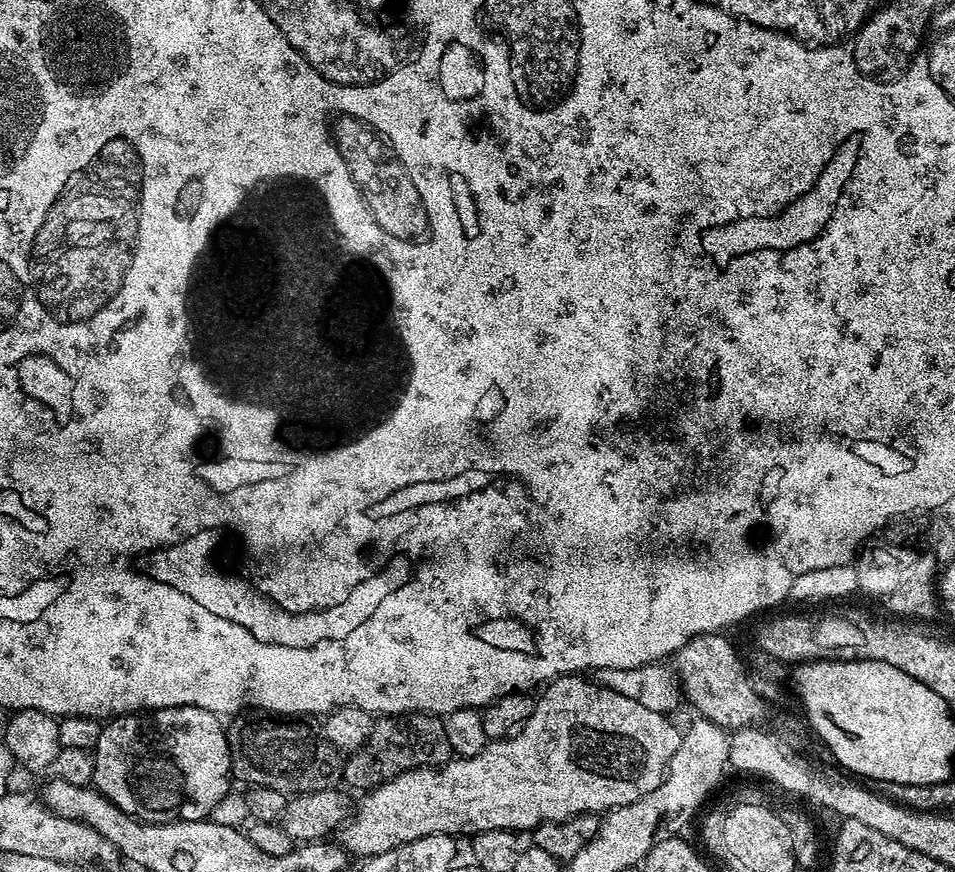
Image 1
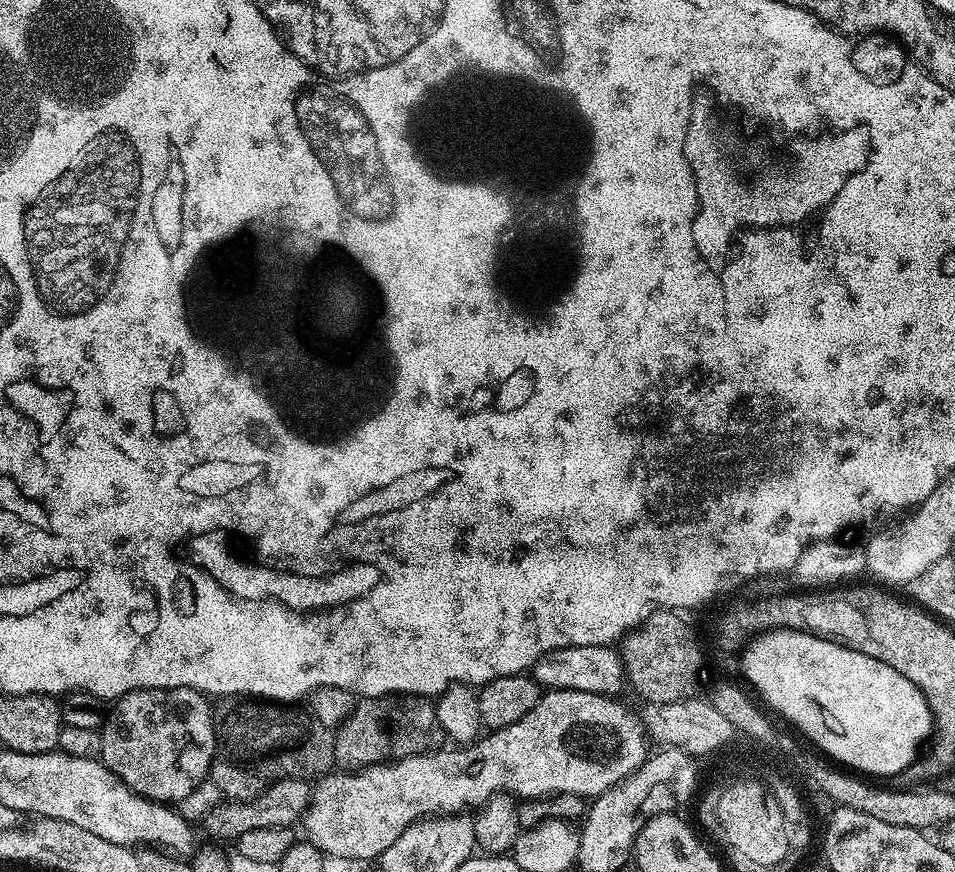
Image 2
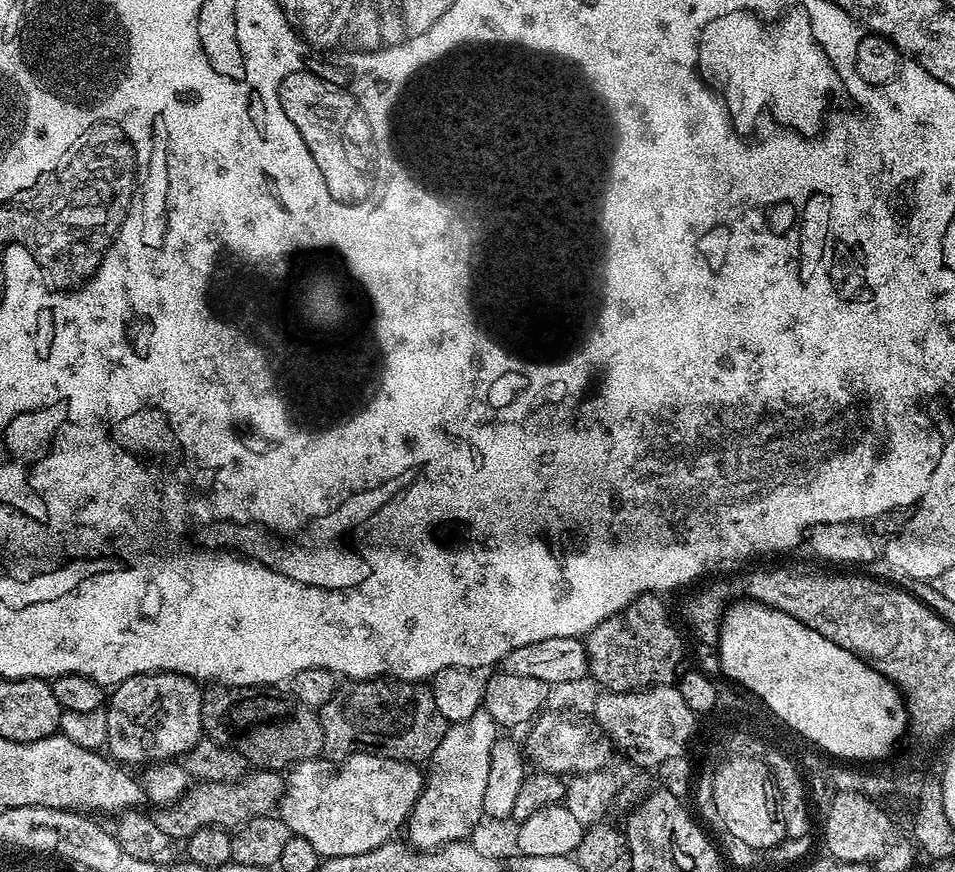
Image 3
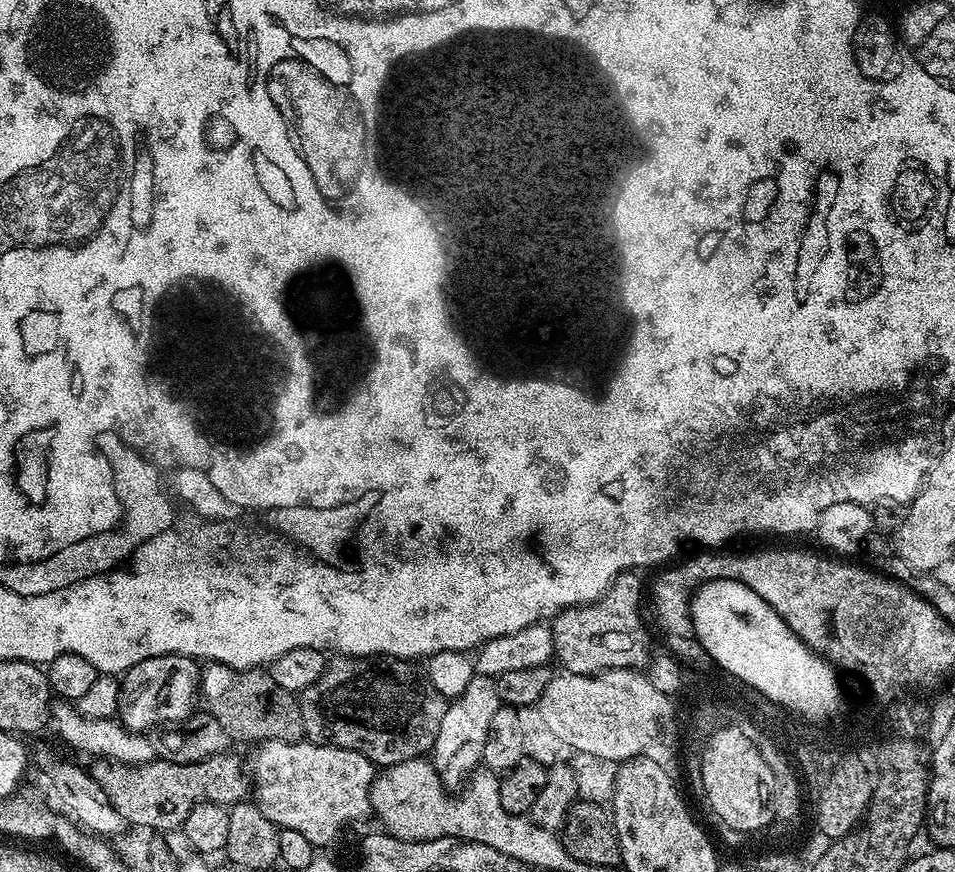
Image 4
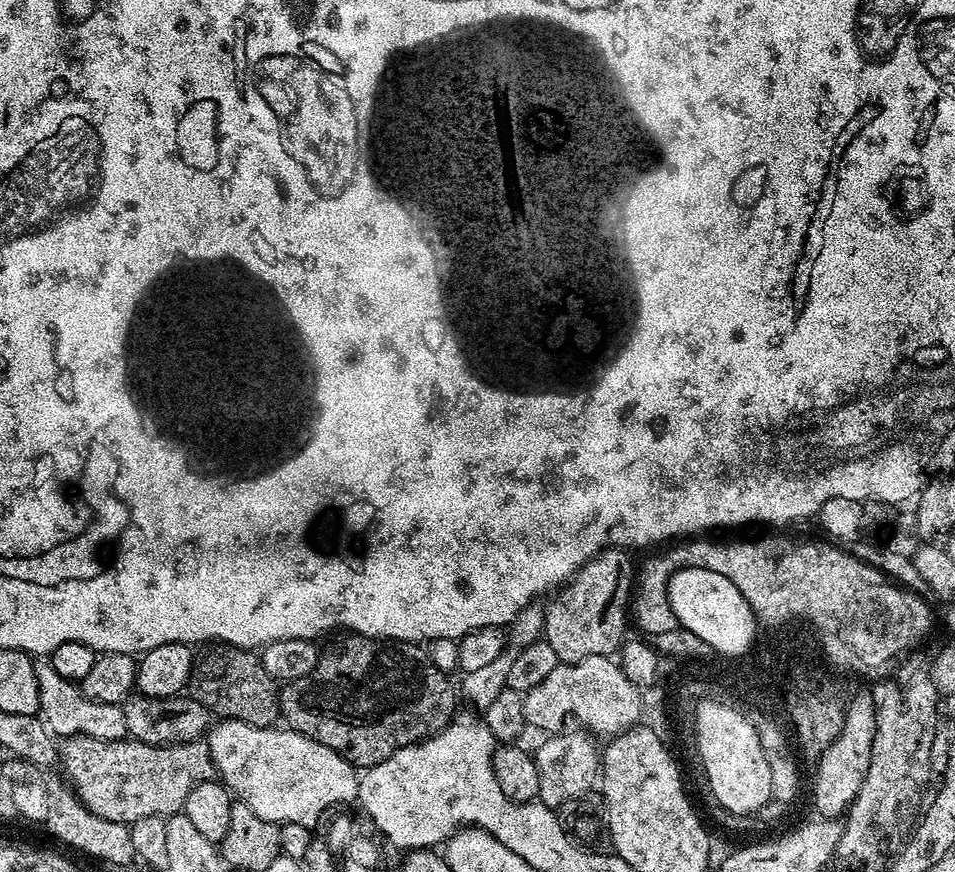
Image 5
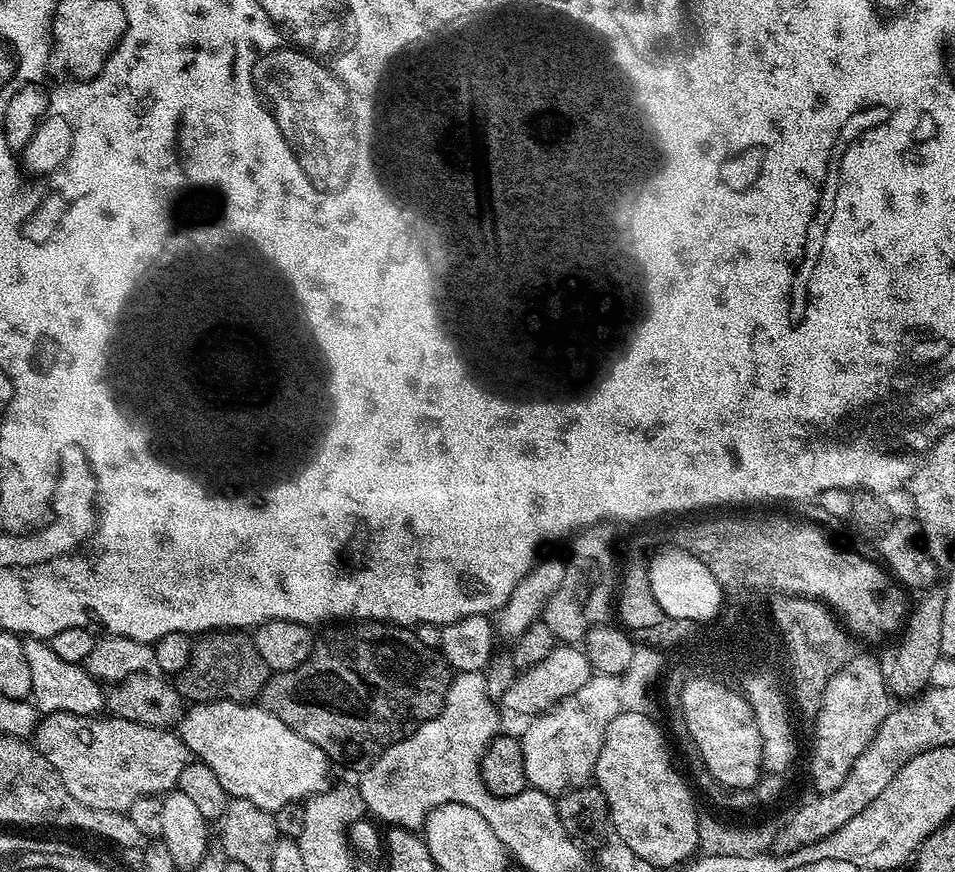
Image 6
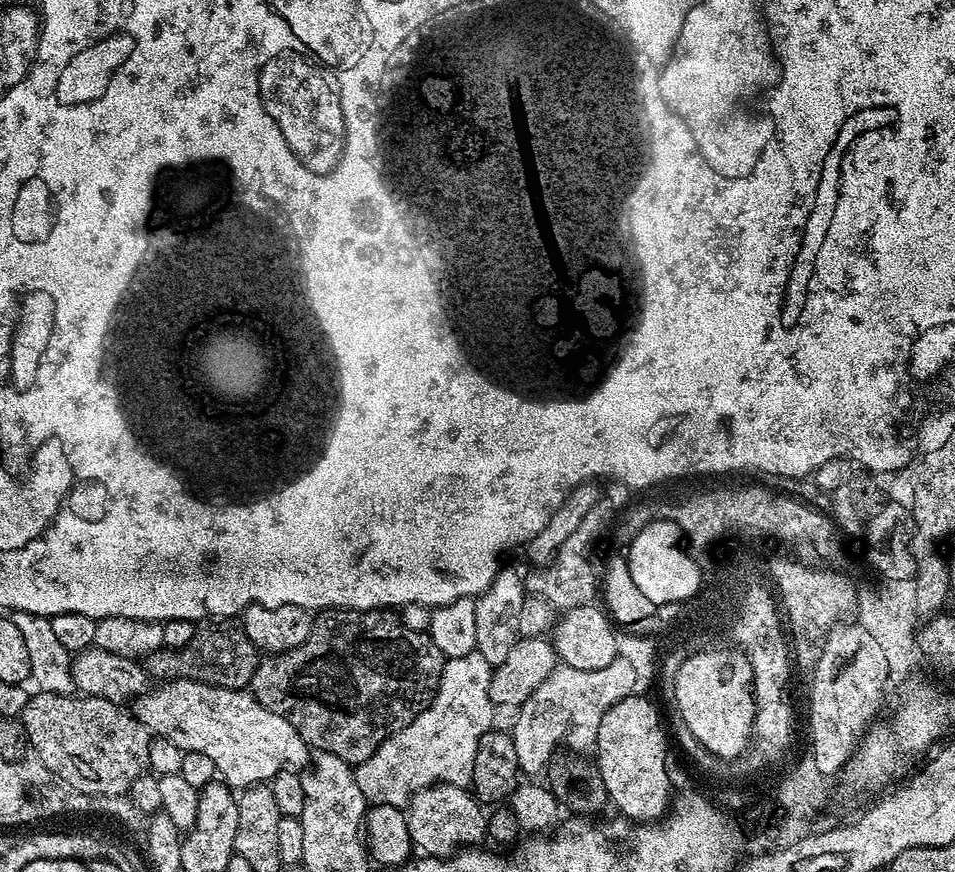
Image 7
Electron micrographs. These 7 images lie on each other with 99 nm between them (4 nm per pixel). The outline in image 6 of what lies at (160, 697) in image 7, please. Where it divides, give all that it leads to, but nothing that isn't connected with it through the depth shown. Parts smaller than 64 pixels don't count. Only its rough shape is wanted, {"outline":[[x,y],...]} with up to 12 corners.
{"outline":[[193,703],[178,735],[229,797],[275,814],[328,756],[255,703]]}

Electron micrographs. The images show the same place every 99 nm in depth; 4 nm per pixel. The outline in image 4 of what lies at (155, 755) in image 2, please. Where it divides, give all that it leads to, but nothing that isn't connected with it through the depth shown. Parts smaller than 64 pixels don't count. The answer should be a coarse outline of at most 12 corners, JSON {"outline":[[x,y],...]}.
{"outline":[[162,654],[120,680],[131,732],[176,726],[192,712],[201,665]]}

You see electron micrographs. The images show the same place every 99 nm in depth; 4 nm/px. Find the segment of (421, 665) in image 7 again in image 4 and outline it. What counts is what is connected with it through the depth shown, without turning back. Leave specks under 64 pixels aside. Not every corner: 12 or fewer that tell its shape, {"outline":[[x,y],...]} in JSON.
{"outline":[[337,655],[298,693],[311,743],[427,757],[449,701],[419,663]]}

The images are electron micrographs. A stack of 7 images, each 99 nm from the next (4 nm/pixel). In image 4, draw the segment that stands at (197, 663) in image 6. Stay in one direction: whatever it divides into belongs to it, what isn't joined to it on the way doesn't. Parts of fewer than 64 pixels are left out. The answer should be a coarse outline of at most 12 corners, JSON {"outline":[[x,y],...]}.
{"outline":[[208,662],[199,695],[236,740],[299,741],[302,710],[266,670]]}

